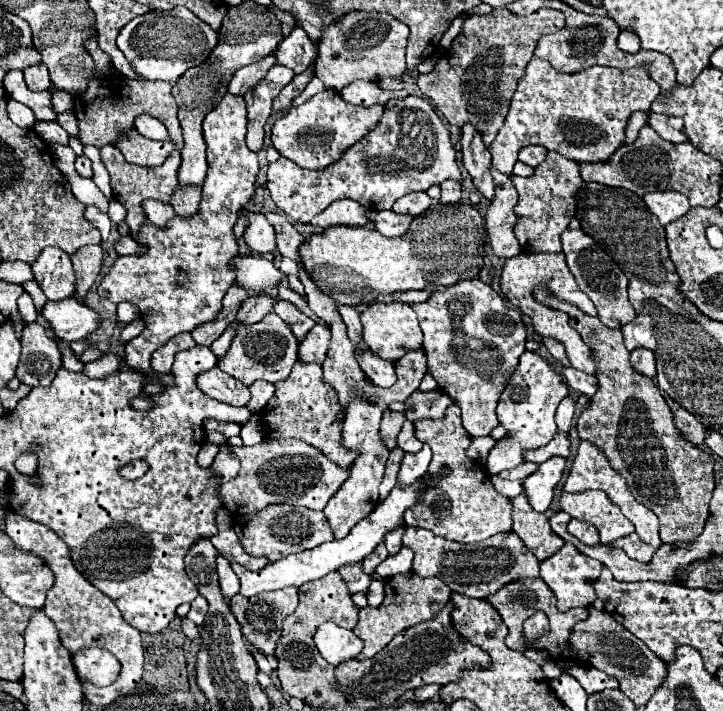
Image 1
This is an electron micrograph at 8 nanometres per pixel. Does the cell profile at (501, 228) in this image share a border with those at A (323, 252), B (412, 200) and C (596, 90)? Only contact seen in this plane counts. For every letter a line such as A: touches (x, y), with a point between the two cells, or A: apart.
A: touches (485, 228)
B: apart
C: touches (500, 171)

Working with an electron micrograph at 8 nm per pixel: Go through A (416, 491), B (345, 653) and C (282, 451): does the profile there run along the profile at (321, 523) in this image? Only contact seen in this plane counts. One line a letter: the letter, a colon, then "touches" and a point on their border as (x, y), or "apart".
A: touches (301, 551)
B: apart
C: touches (279, 503)

